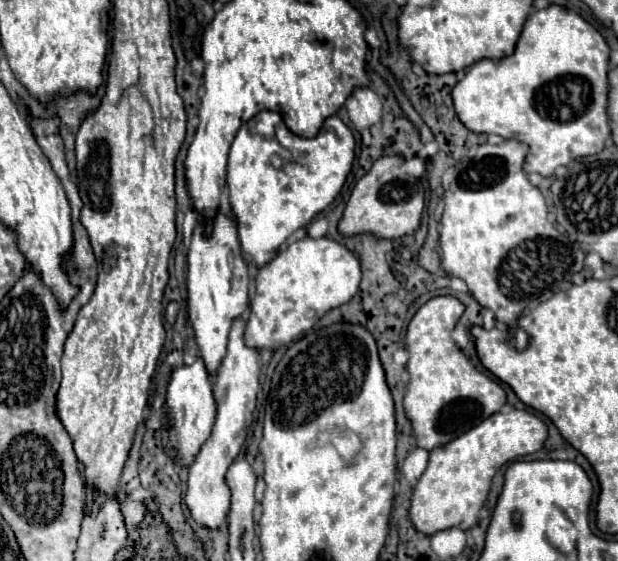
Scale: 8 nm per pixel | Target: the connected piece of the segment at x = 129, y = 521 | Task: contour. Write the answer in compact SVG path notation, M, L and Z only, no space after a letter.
M129 497L121 503L121 511L125 515L125 527L127 527L127 533L133 541L137 541L137 525L143 521L143 515L145 515L145 507L143 503L137 503L137 501L131 501Z

